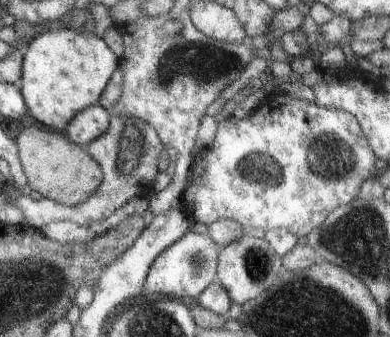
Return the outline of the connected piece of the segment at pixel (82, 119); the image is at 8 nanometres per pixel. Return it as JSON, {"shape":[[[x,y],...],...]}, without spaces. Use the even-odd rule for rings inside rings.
{"shape":[[[98,103],[80,111],[66,125],[67,137],[77,145],[87,147],[89,142],[97,139],[107,131],[111,121],[110,113]]]}

